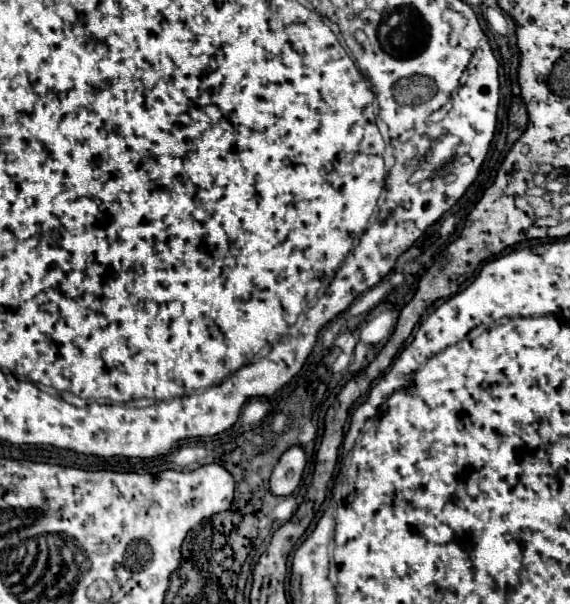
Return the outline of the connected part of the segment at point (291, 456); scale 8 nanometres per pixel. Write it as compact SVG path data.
M290 447L280 457L280 461L276 463L276 467L272 471L272 477L270 477L272 495L278 495L278 497L290 495L298 487L298 483L302 479L304 465L306 465L304 449L302 447Z

